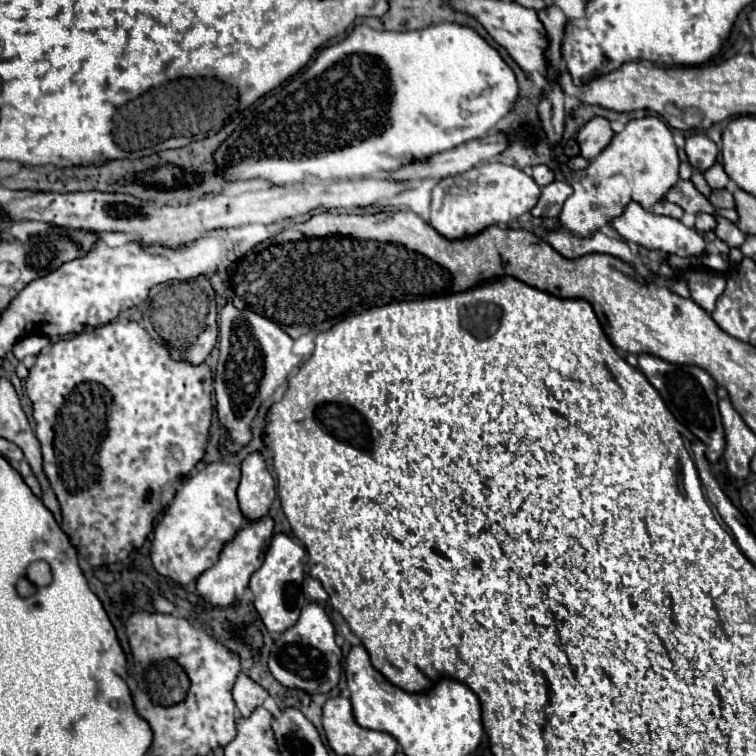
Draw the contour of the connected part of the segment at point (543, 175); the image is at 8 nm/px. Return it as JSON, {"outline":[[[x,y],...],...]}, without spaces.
{"outline":[[[540,164],[540,166],[534,166],[532,168],[532,178],[542,188],[542,186],[546,186],[546,184],[550,184],[554,180],[554,172],[548,166],[542,166]]]}

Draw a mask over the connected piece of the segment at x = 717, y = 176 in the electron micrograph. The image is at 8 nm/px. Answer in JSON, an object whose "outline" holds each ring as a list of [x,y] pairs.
{"outline":[[[714,164],[710,170],[706,170],[704,172],[704,178],[706,178],[706,182],[708,182],[708,186],[714,190],[714,188],[726,188],[728,186],[728,176],[726,176],[726,172],[724,172],[724,168],[722,168],[722,164]]]}

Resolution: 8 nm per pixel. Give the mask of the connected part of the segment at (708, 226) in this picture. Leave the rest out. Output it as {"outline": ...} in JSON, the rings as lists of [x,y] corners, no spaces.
{"outline":[[[696,214],[696,230],[704,232],[704,230],[714,230],[716,226],[716,220],[710,216],[710,214]]]}

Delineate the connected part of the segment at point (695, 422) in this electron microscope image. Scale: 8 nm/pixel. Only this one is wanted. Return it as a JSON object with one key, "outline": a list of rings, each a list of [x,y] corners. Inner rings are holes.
{"outline":[[[640,354],[638,356],[638,368],[648,378],[648,382],[658,390],[668,410],[674,414],[678,422],[684,422],[686,428],[696,434],[706,444],[706,458],[708,462],[716,464],[726,448],[724,438],[724,426],[718,412],[718,398],[716,398],[716,380],[698,366],[688,364],[672,364],[662,358],[656,358],[652,354]]]}

